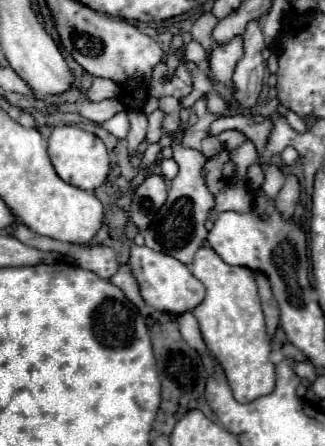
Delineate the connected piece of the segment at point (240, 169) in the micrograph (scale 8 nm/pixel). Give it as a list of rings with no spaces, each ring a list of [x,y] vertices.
[[[244,141],[238,149],[230,151],[230,161],[236,165],[236,173],[234,173],[232,181],[234,181],[234,183],[246,181],[246,171],[248,171],[248,167],[258,161],[254,143],[252,143],[252,141]]]

